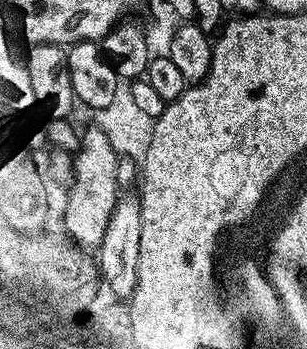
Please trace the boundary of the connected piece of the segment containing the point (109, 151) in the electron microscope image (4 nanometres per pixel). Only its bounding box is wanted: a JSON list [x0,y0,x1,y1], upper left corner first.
[62,127,120,247]

